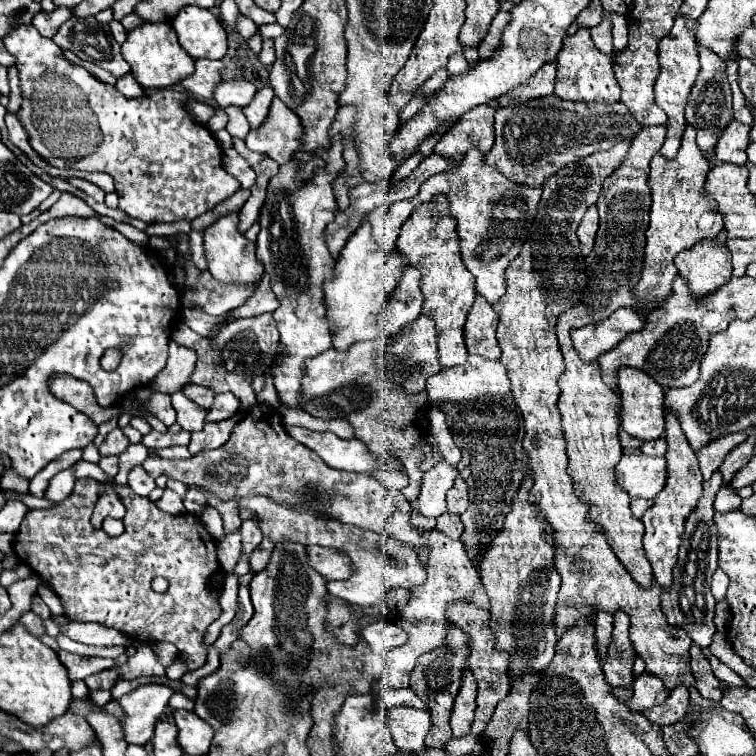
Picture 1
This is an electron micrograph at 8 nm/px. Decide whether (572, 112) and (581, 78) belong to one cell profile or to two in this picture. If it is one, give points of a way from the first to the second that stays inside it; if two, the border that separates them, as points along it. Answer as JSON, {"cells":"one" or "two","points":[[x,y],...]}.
{"cells":"two","points":[[554,94],[557,95],[558,98],[572,102],[601,102],[606,104],[613,104],[620,100]]}

